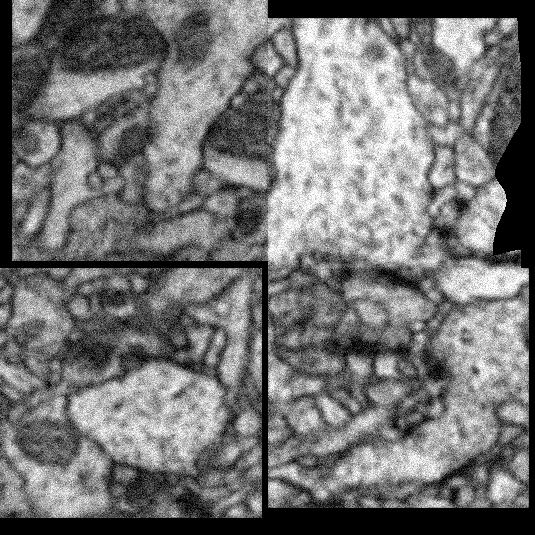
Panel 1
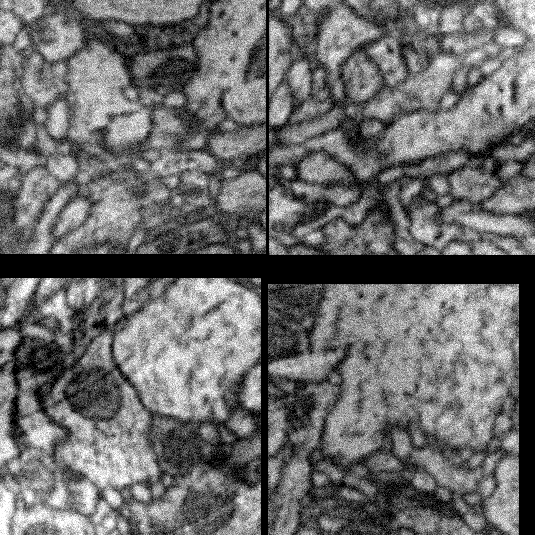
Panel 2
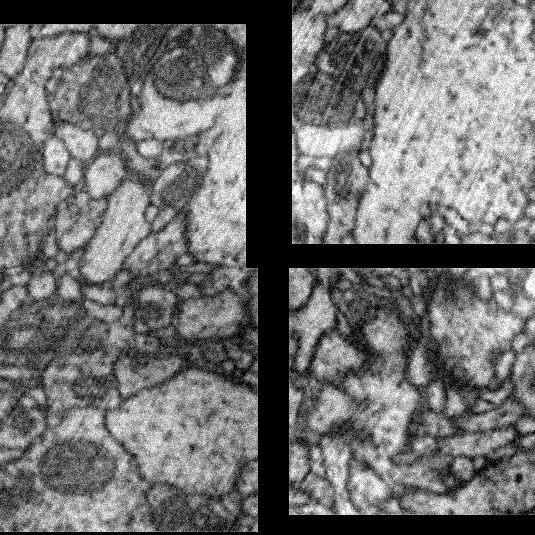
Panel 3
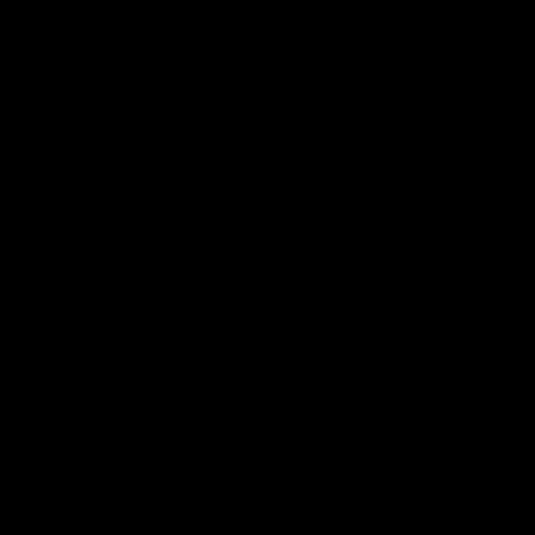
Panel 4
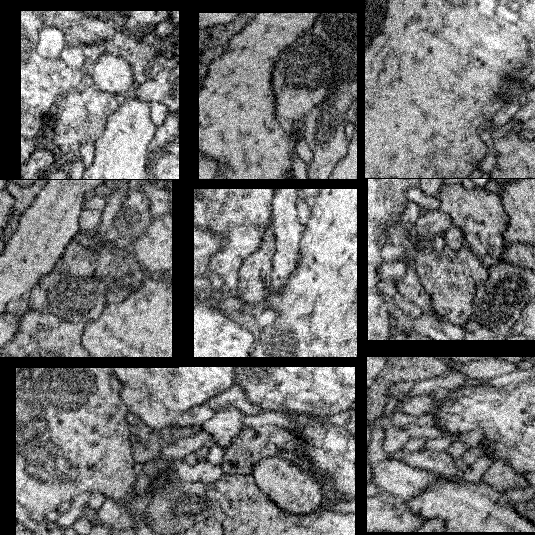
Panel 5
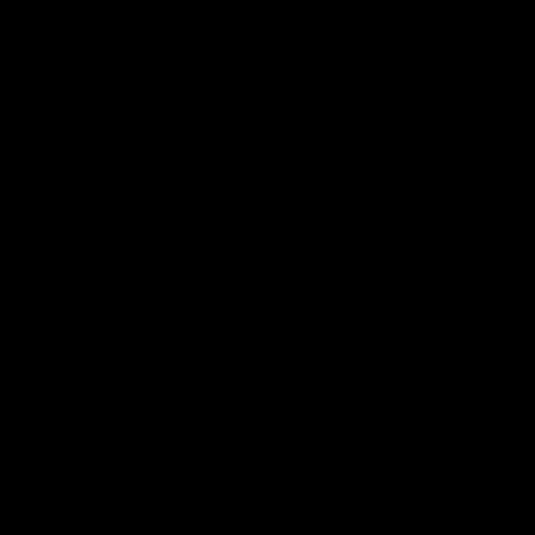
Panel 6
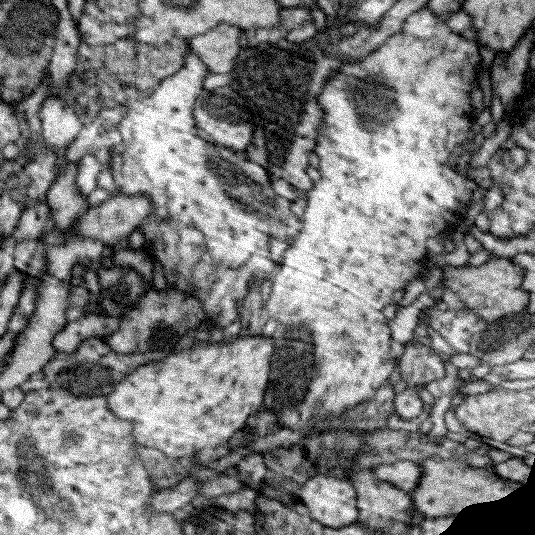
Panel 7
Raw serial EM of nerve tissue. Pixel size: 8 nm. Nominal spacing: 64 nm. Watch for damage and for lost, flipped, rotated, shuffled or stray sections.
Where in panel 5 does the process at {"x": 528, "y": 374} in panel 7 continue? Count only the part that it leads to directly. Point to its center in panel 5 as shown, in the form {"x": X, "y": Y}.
{"x": 482, "y": 370}

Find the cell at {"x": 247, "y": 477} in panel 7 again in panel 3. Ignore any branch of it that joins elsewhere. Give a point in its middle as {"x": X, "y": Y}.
{"x": 297, "y": 452}

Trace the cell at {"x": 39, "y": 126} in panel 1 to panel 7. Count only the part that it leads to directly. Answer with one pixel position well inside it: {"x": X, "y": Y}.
{"x": 60, "y": 124}

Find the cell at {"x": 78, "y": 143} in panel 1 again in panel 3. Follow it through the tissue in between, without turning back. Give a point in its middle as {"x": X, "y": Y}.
{"x": 121, "y": 228}

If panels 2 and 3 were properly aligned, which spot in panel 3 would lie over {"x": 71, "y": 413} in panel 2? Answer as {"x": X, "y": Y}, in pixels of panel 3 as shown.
{"x": 43, "y": 486}

